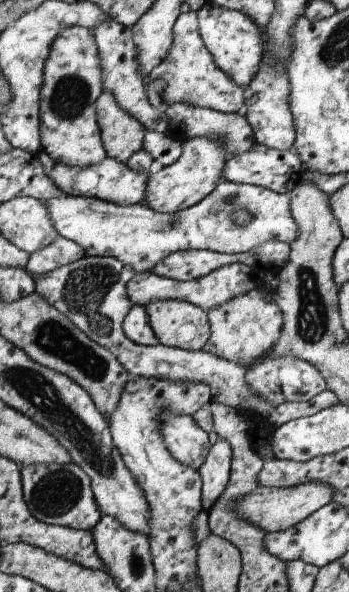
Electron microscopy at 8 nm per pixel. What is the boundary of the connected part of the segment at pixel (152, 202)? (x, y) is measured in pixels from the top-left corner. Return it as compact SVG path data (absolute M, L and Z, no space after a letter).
M191 138L182 143L182 150L181 157L175 163L147 178L143 201L156 212L172 214L190 208L205 199L222 179L227 155L221 142L208 138Z

